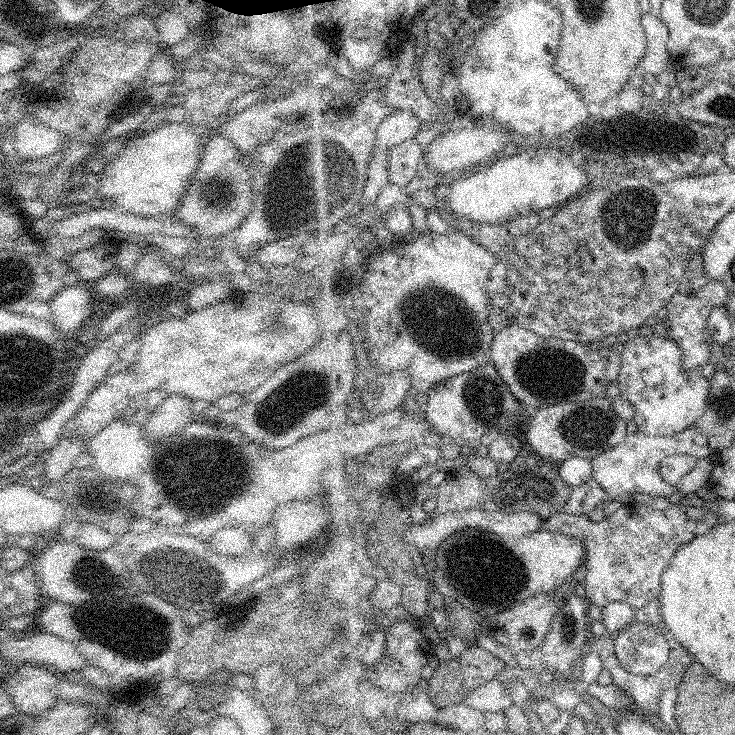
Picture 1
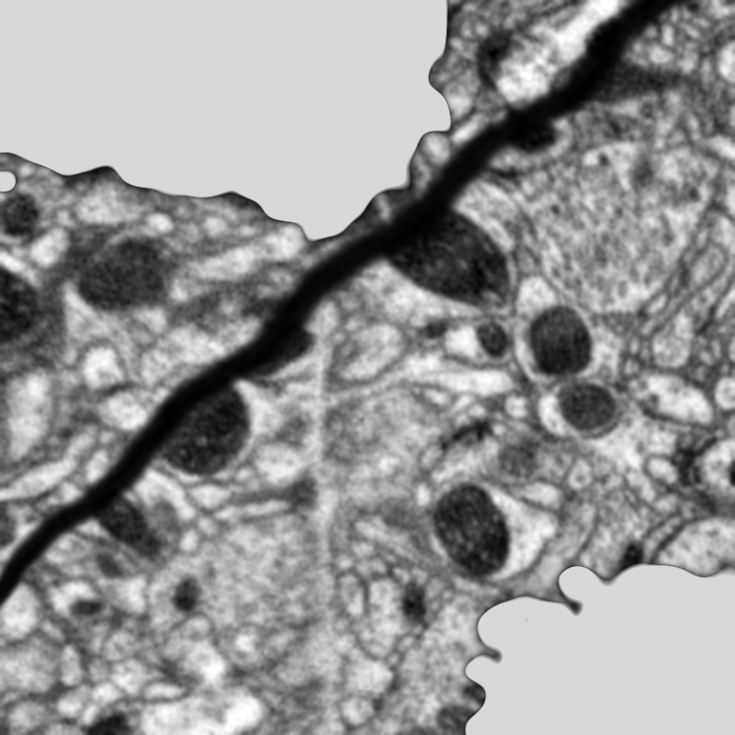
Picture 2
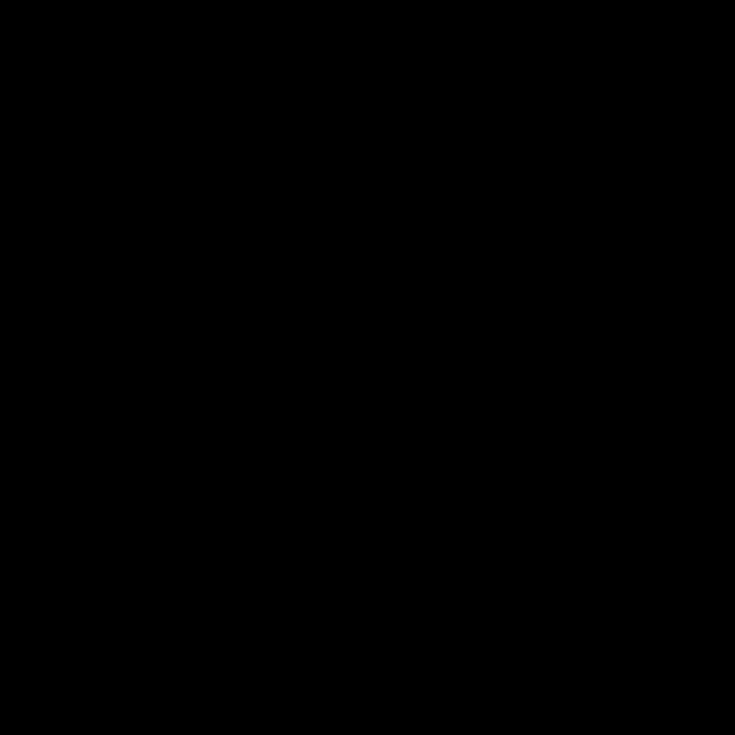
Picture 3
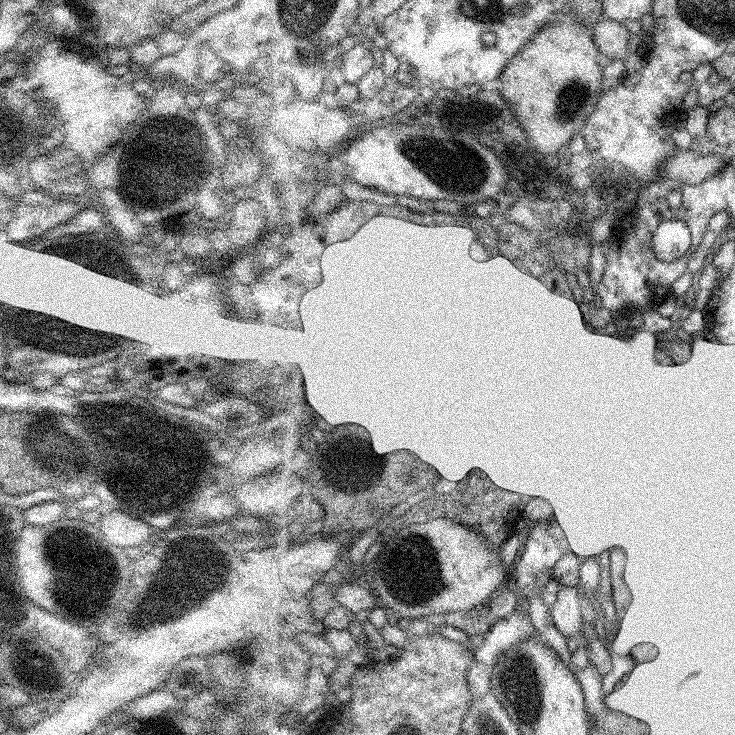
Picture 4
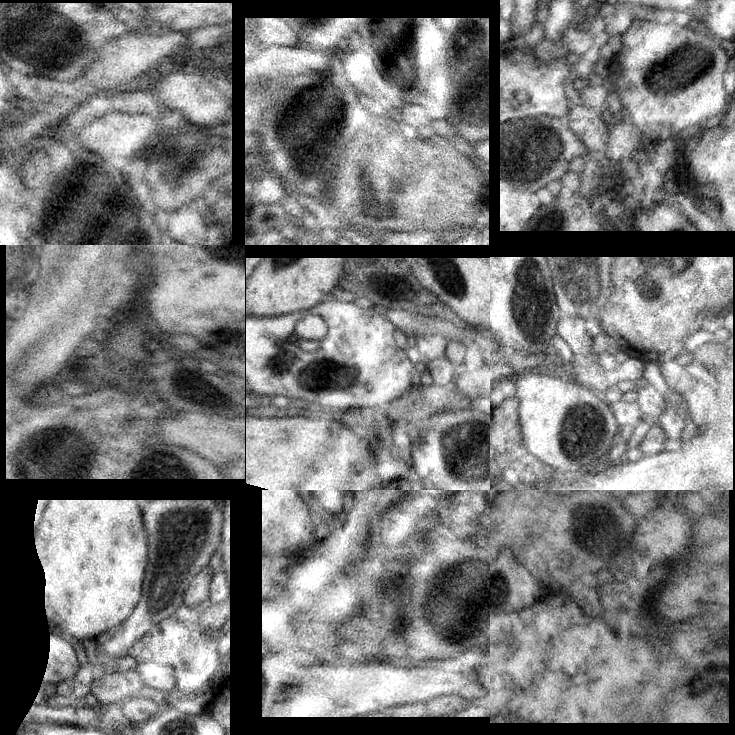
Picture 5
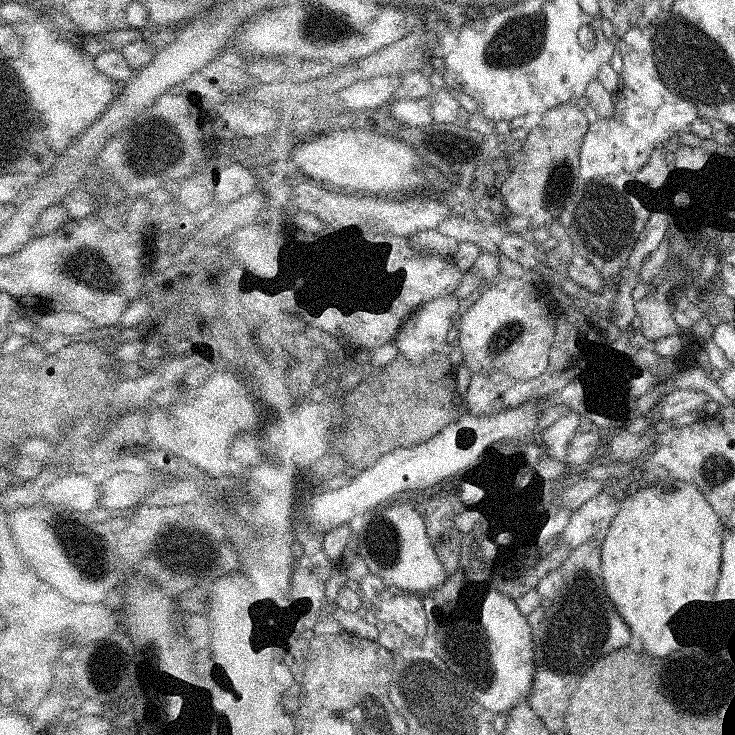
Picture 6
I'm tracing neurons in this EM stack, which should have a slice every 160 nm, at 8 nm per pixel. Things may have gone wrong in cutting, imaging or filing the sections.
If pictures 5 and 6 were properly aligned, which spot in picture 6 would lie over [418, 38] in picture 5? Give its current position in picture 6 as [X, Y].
[52, 558]

